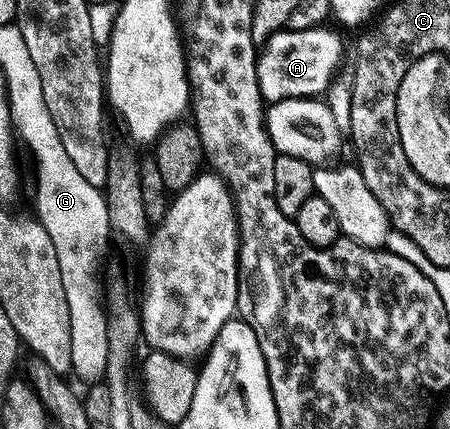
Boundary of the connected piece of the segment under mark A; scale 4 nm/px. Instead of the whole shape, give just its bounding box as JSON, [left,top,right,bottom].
[255,26,343,101]

